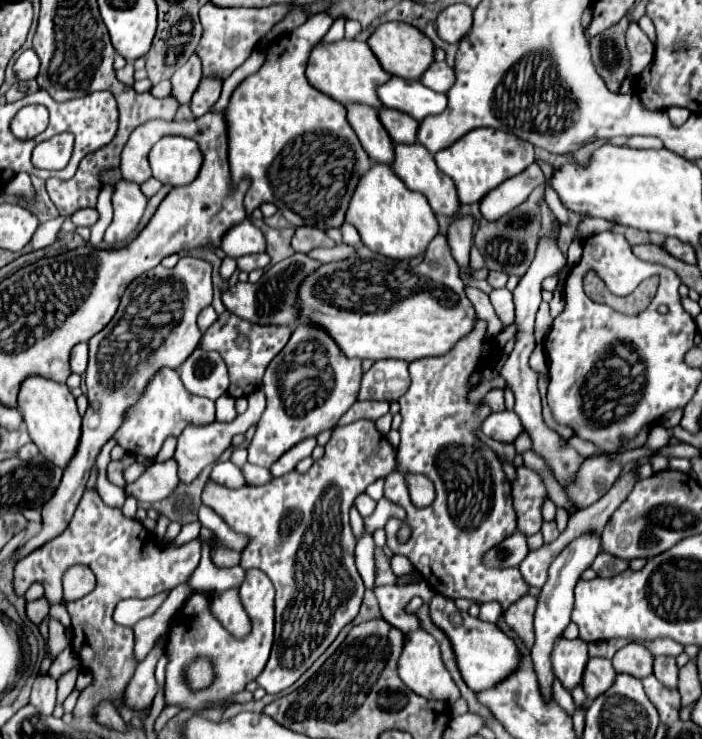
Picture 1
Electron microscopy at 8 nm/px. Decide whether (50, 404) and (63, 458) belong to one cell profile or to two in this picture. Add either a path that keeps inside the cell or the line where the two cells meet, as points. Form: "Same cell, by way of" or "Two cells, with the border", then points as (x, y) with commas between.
Same cell, by way of (62, 431)

